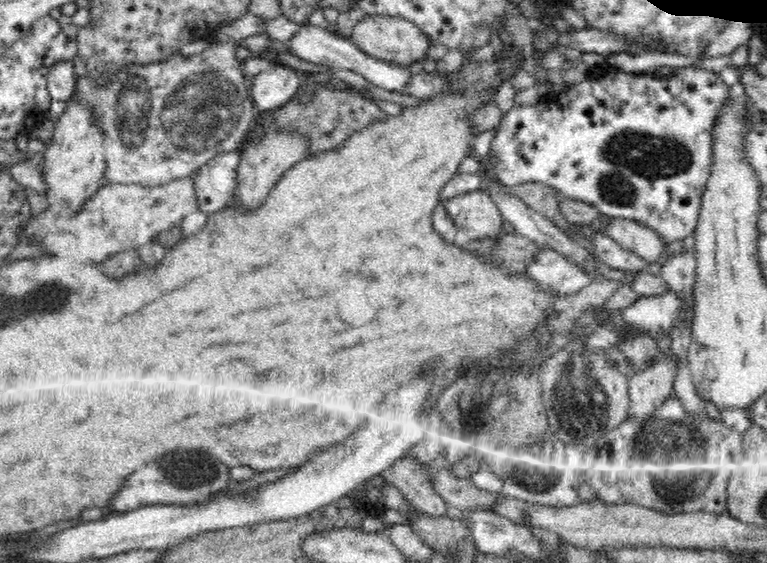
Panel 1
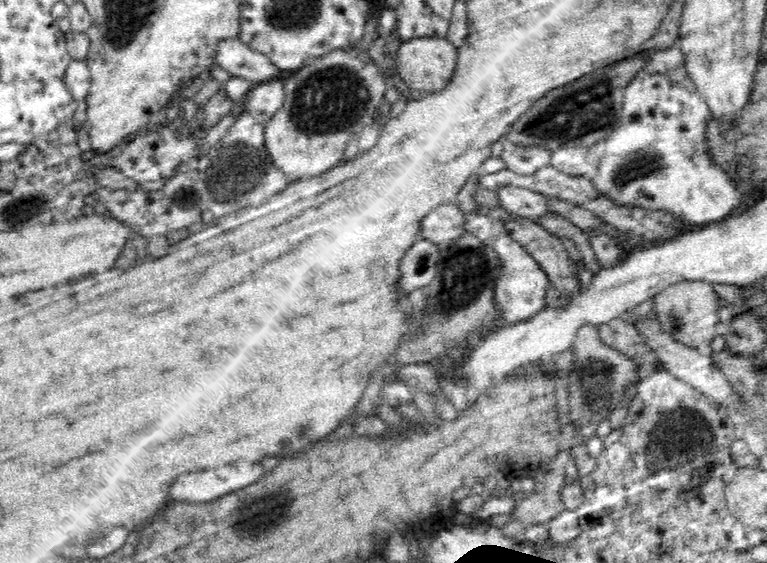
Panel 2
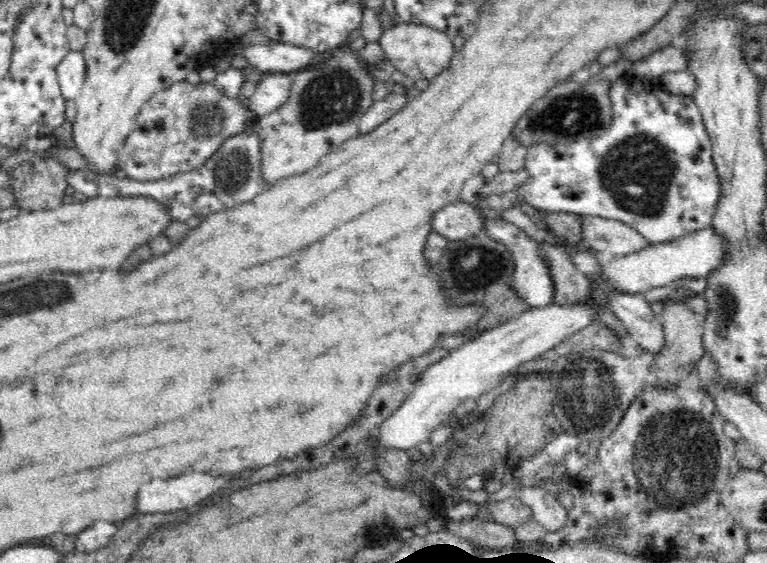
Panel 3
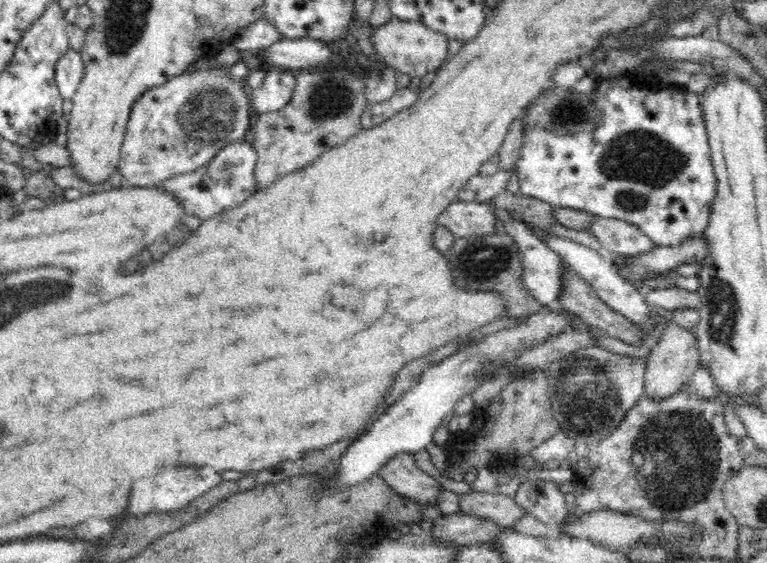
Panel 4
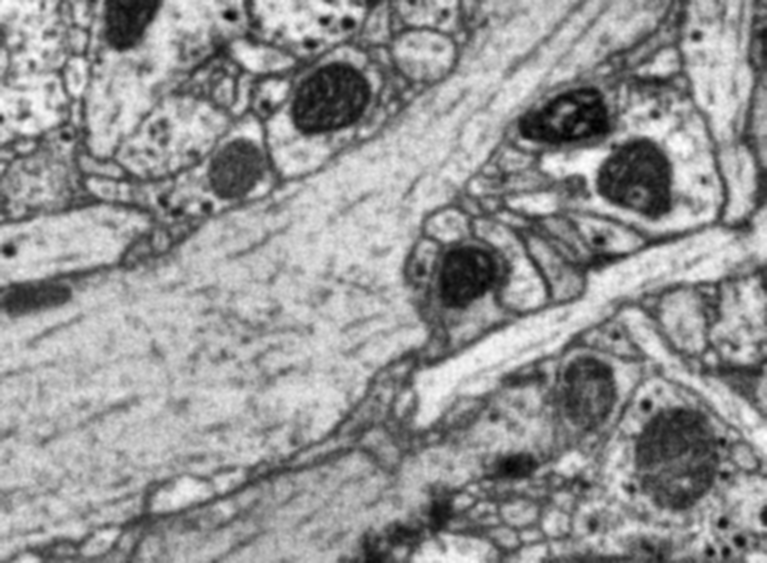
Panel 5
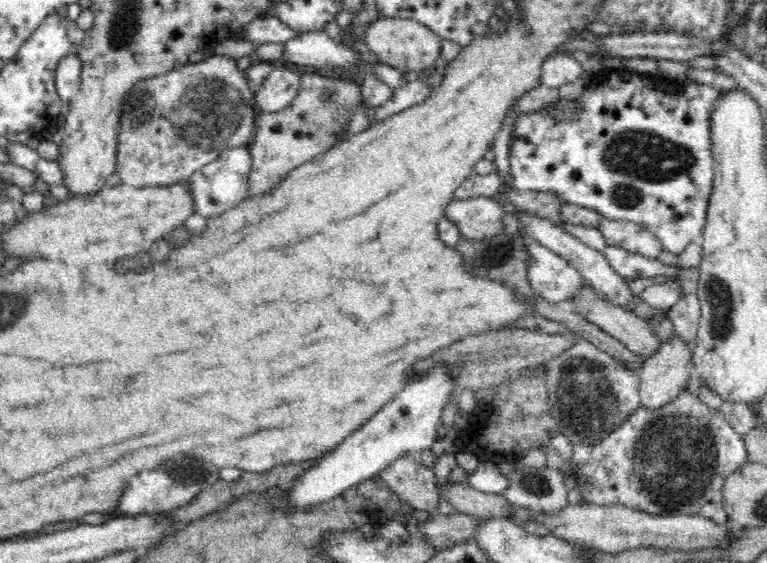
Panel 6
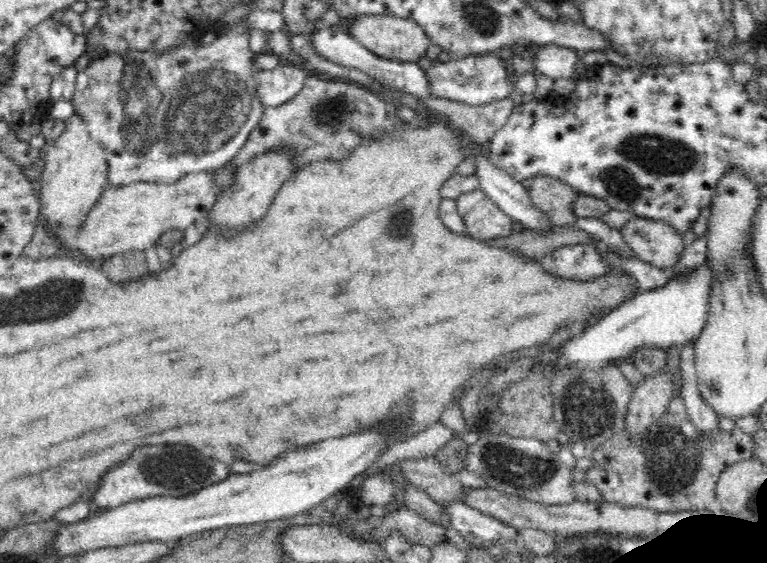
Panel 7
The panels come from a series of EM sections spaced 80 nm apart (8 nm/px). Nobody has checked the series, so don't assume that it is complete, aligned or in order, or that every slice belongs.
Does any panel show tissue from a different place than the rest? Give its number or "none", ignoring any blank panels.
none

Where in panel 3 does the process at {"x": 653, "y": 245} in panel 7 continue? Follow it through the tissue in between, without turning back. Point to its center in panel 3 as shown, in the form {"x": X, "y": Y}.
{"x": 619, "y": 239}

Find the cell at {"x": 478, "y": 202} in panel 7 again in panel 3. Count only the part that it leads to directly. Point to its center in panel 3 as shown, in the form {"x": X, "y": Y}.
{"x": 457, "y": 221}

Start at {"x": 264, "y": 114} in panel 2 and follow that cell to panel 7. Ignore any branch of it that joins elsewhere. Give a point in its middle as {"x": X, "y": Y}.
{"x": 275, "y": 87}

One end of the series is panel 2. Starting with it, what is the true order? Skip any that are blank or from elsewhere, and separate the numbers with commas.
2, 5, 3, 4, 6, 1, 7

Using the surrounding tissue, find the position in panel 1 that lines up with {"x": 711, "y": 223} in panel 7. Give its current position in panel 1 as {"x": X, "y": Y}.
{"x": 704, "y": 222}

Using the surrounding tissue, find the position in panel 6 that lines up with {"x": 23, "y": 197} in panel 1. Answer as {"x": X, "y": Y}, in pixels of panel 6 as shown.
{"x": 30, "y": 198}

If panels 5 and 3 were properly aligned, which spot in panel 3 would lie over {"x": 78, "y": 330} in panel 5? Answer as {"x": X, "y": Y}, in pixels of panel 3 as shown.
{"x": 78, "y": 330}

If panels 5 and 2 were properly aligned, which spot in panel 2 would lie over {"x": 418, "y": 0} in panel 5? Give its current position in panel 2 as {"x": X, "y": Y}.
{"x": 413, "y": 5}

